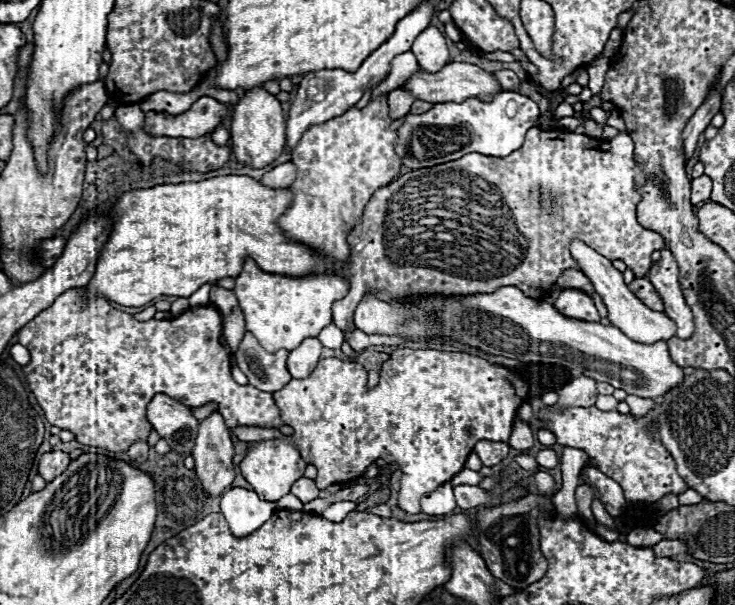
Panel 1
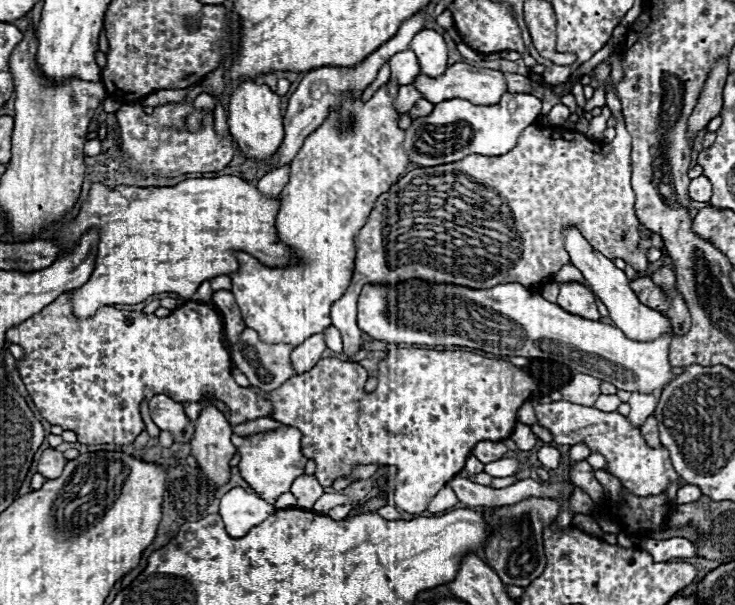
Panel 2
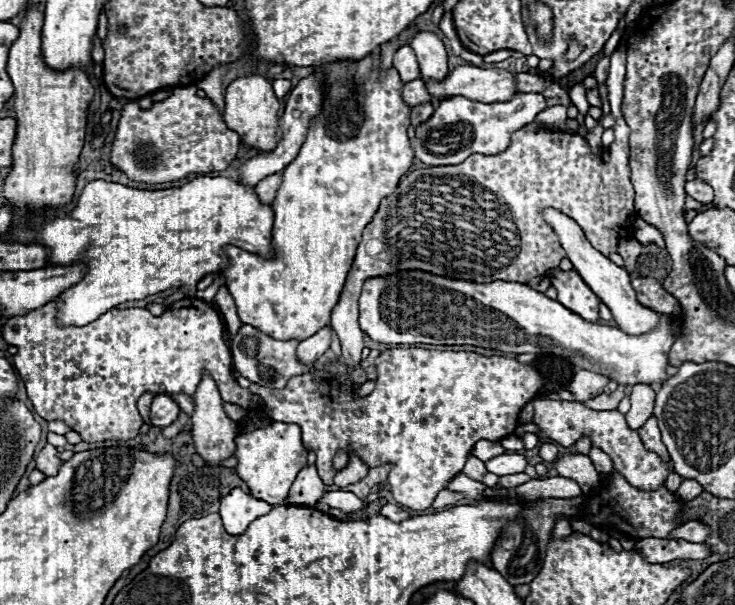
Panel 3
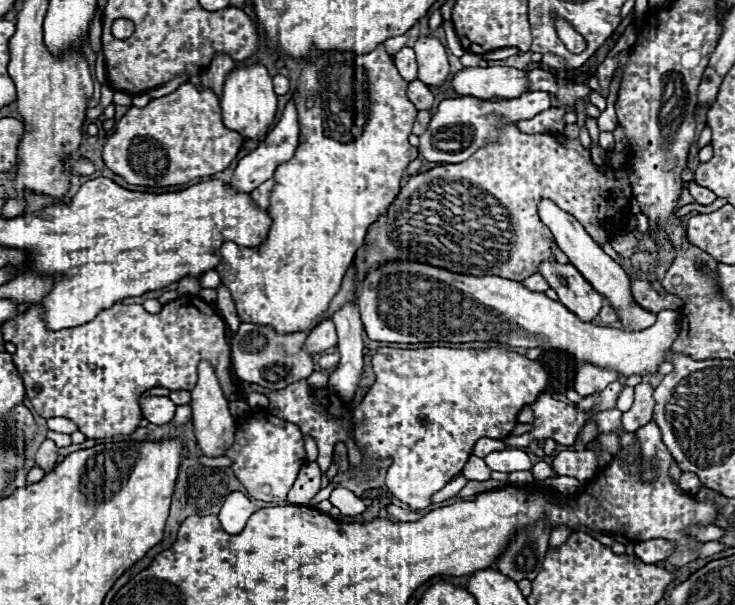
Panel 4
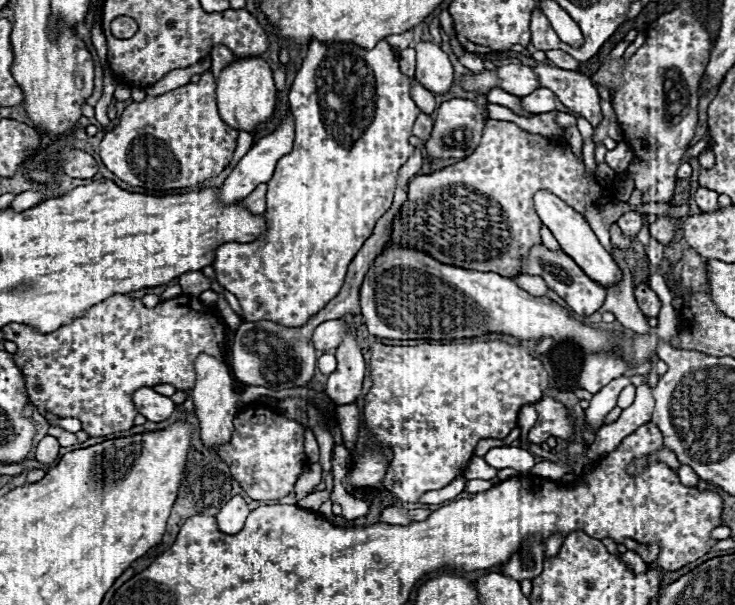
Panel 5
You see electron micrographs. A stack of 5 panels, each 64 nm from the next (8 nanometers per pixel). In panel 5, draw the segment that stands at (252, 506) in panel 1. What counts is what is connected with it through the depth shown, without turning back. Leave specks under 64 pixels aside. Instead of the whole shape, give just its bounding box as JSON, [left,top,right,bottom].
[216,496,248,534]

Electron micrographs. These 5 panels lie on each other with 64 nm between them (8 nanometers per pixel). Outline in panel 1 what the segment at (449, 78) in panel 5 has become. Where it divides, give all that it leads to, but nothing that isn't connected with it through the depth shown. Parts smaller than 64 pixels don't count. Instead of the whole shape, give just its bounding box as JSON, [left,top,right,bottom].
[412,26,448,72]

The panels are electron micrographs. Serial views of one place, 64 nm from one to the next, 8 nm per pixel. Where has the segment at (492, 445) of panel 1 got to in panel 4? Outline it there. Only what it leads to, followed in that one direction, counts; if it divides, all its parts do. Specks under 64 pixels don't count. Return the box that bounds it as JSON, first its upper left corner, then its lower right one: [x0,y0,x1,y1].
[472,440,508,458]

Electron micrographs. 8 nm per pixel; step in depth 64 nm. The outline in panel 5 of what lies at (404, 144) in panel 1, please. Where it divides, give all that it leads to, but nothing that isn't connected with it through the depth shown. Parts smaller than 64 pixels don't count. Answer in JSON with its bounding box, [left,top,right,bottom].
[426,88,556,158]

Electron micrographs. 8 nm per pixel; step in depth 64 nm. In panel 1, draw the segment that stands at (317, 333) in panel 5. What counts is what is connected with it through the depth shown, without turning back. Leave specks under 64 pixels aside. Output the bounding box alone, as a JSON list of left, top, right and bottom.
[288,338,322,378]

